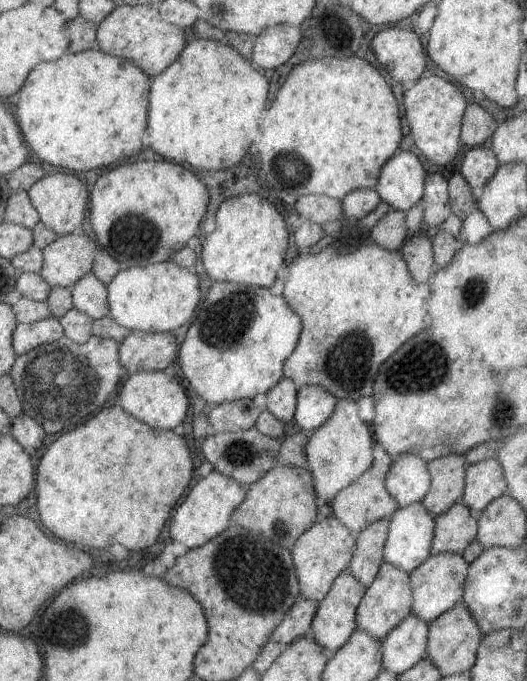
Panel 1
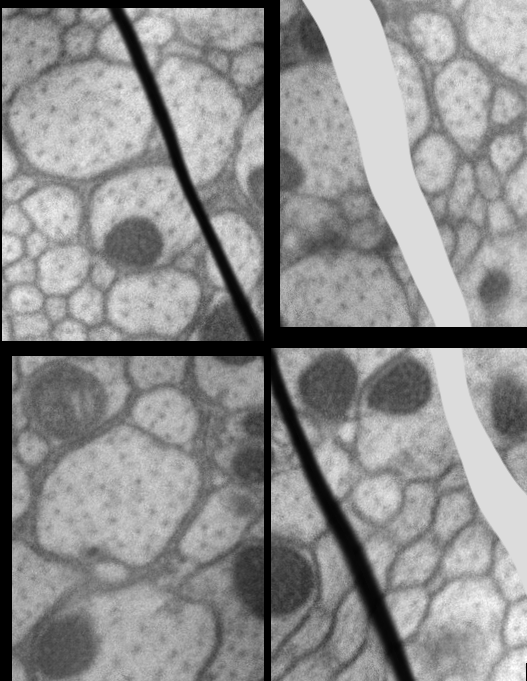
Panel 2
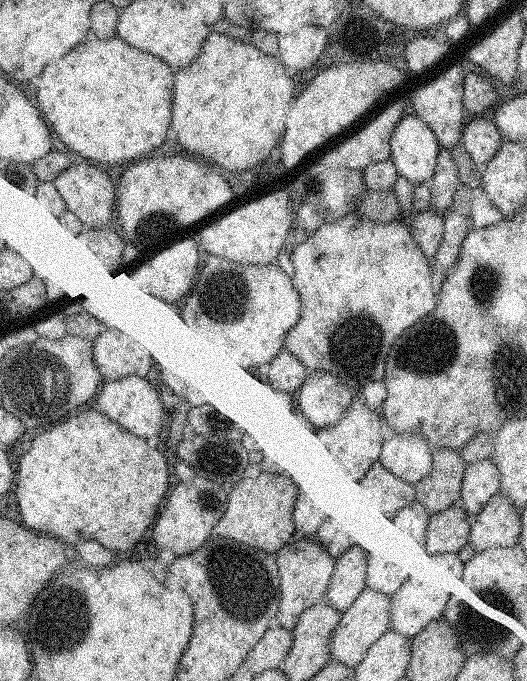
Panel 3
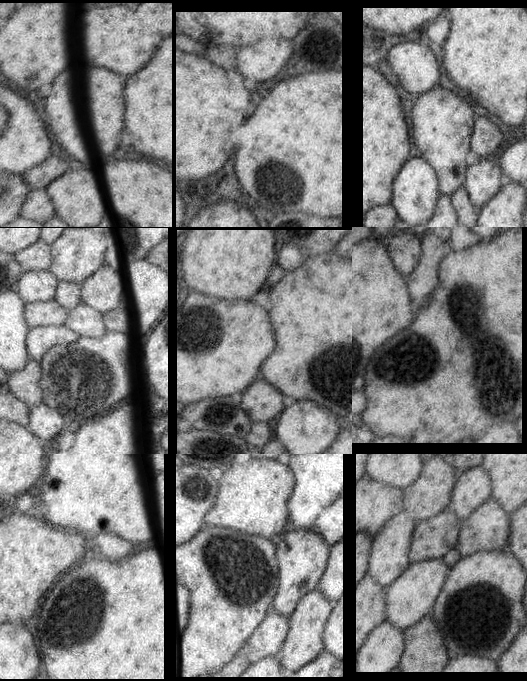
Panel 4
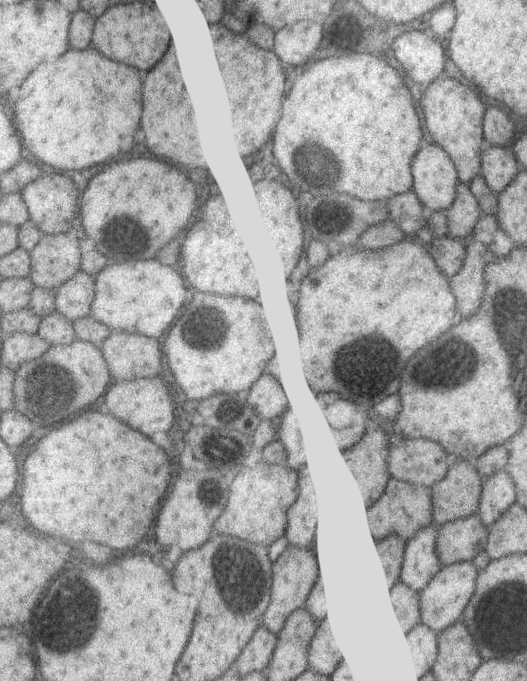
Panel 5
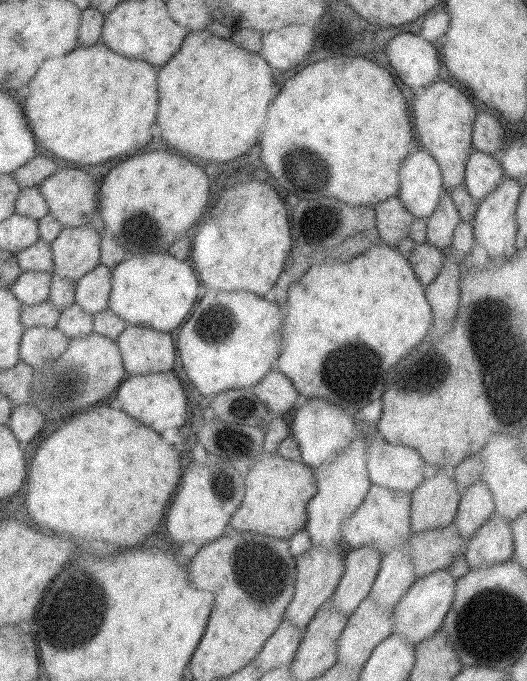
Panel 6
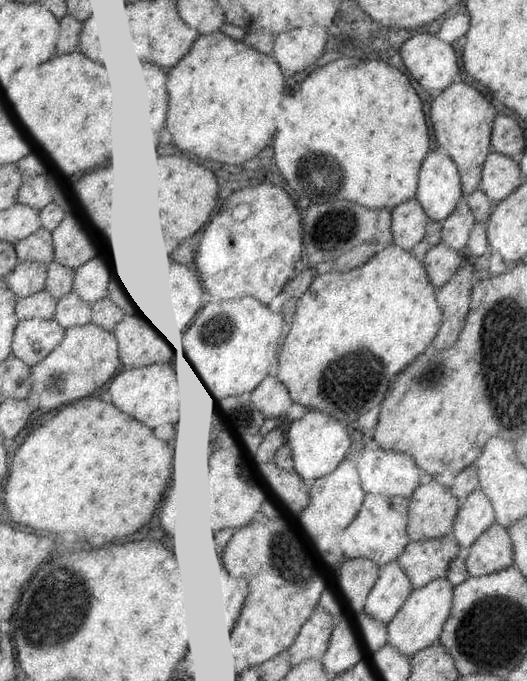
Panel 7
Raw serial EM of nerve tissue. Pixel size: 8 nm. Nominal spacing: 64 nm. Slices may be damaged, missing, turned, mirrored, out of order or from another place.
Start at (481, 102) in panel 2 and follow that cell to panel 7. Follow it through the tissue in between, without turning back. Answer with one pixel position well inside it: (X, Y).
(463, 119)

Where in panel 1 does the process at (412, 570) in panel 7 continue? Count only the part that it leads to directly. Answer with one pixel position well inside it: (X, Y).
(455, 531)

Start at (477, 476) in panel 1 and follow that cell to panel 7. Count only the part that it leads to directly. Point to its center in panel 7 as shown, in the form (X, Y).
(477, 513)

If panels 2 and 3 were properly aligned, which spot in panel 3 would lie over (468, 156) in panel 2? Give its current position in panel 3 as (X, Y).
(445, 142)

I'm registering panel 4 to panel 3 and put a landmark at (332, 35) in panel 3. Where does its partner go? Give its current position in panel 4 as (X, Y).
(293, 46)

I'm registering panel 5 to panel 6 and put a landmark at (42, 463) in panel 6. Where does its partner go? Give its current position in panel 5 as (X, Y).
(33, 466)

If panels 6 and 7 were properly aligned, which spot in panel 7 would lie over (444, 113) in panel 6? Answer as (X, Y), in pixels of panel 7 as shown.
(461, 113)

